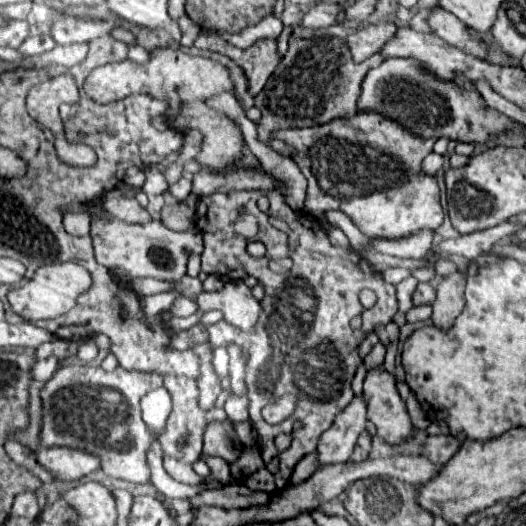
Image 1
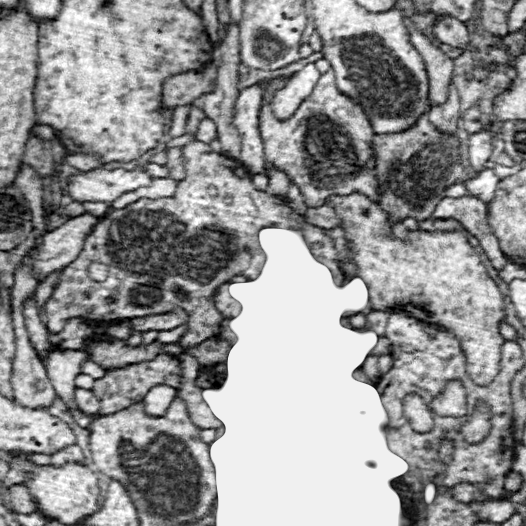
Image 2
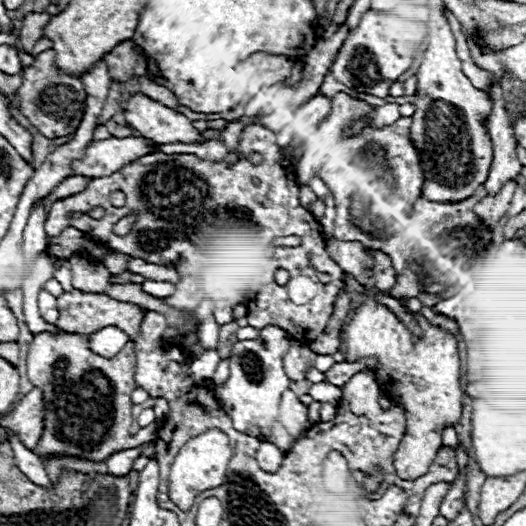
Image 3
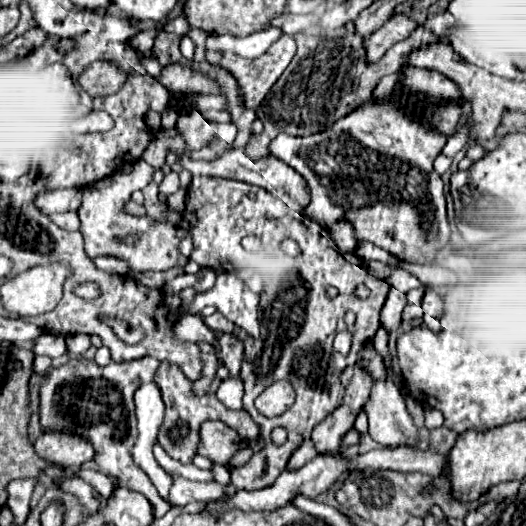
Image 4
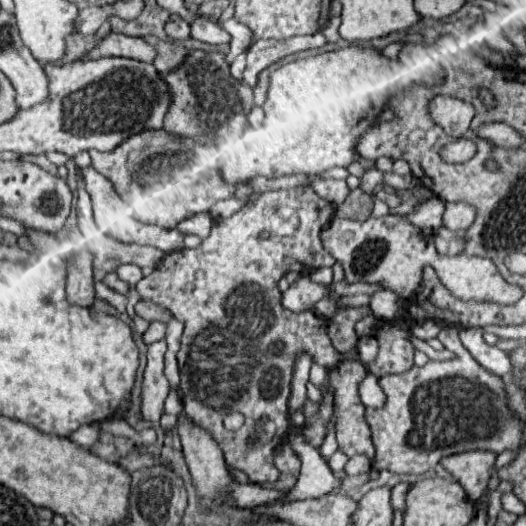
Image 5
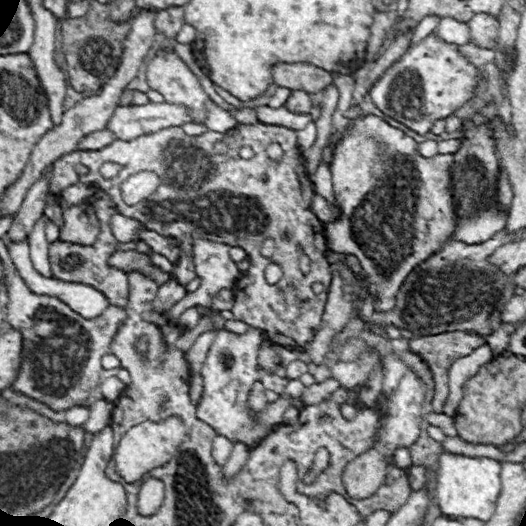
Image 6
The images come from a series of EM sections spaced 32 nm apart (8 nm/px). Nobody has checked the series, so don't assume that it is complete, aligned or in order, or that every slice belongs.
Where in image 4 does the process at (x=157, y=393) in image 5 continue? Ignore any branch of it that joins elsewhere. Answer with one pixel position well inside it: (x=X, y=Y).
(x=390, y=425)

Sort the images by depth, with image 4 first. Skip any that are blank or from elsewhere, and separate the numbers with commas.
4, 6, 1, 3, 2, 5

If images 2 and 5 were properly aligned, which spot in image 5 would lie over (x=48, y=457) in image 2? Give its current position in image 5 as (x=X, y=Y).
(x=399, y=518)

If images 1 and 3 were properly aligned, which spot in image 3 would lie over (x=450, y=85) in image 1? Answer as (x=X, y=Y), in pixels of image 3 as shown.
(x=471, y=111)

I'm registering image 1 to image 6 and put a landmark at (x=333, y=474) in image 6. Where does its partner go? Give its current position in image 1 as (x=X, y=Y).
(x=98, y=113)

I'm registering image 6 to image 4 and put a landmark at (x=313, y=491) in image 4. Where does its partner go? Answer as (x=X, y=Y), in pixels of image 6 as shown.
(x=72, y=114)

